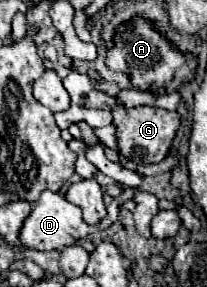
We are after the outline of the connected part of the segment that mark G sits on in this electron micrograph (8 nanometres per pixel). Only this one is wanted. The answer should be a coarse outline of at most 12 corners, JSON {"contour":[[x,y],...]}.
{"contour":[[158,107],[112,109],[120,153],[160,163],[180,115]]}

